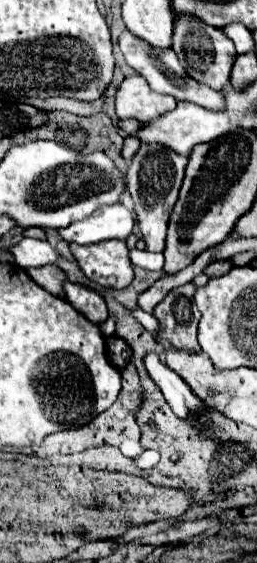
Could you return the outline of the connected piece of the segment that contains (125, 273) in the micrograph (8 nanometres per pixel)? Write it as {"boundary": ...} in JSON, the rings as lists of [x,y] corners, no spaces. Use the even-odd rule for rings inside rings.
{"boundary":[[[101,241],[93,245],[71,243],[83,273],[101,287],[123,289],[133,281],[133,265],[125,241]]]}

